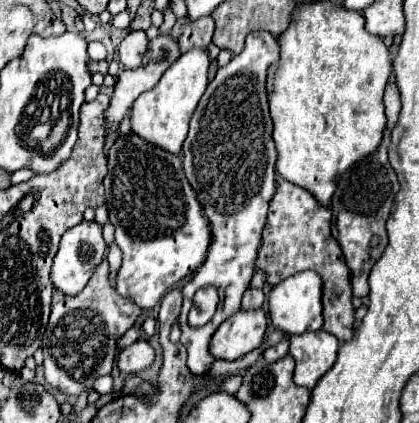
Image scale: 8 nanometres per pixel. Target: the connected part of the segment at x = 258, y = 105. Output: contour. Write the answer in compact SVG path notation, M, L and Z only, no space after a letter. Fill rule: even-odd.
M253 32L245 42L243 52L233 56L227 66L219 68L217 76L209 82L205 94L195 108L189 134L183 142L183 168L193 190L197 192L197 198L213 232L207 260L195 272L193 280L181 290L181 344L185 344L187 348L187 364L193 374L205 374L213 366L215 358L209 352L209 340L219 324L239 310L241 296L255 274L255 260L261 248L263 228L267 224L267 208L277 186L277 148L271 136L273 124L269 116L269 98L265 88L267 70L277 60L277 36L273 36L271 32ZM205 286L217 288L219 308L207 324L191 328L187 324L187 312L191 310L195 292Z

